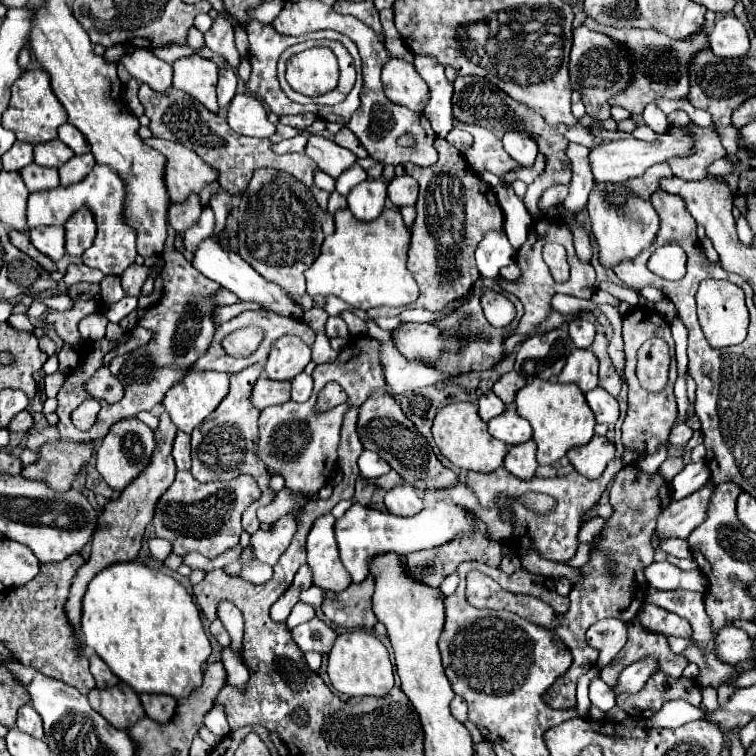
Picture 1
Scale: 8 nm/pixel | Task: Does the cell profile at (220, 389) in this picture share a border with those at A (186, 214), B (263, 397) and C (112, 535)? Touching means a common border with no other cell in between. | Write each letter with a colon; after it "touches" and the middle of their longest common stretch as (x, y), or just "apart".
A: apart
B: apart
C: touches (171, 420)

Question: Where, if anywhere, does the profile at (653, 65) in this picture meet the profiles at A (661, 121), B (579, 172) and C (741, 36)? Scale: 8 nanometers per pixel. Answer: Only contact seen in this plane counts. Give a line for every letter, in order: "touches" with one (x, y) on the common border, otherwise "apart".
A: touches (646, 106)
B: apart
C: touches (707, 40)

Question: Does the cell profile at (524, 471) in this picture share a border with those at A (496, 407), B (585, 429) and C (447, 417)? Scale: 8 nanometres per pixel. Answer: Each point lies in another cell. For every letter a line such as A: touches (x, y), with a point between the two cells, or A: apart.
A: apart
B: touches (535, 451)
C: touches (504, 455)

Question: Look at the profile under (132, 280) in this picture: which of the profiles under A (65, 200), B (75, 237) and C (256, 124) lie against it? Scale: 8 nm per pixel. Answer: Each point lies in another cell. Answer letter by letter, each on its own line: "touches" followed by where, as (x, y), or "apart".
A: touches (125, 270)
B: apart
C: apart

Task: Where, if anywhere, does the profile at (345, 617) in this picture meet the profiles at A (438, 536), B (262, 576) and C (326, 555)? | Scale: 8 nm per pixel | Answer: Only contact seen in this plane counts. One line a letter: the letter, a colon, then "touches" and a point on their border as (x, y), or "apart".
A: touches (360, 582)
B: apart
C: touches (343, 590)

